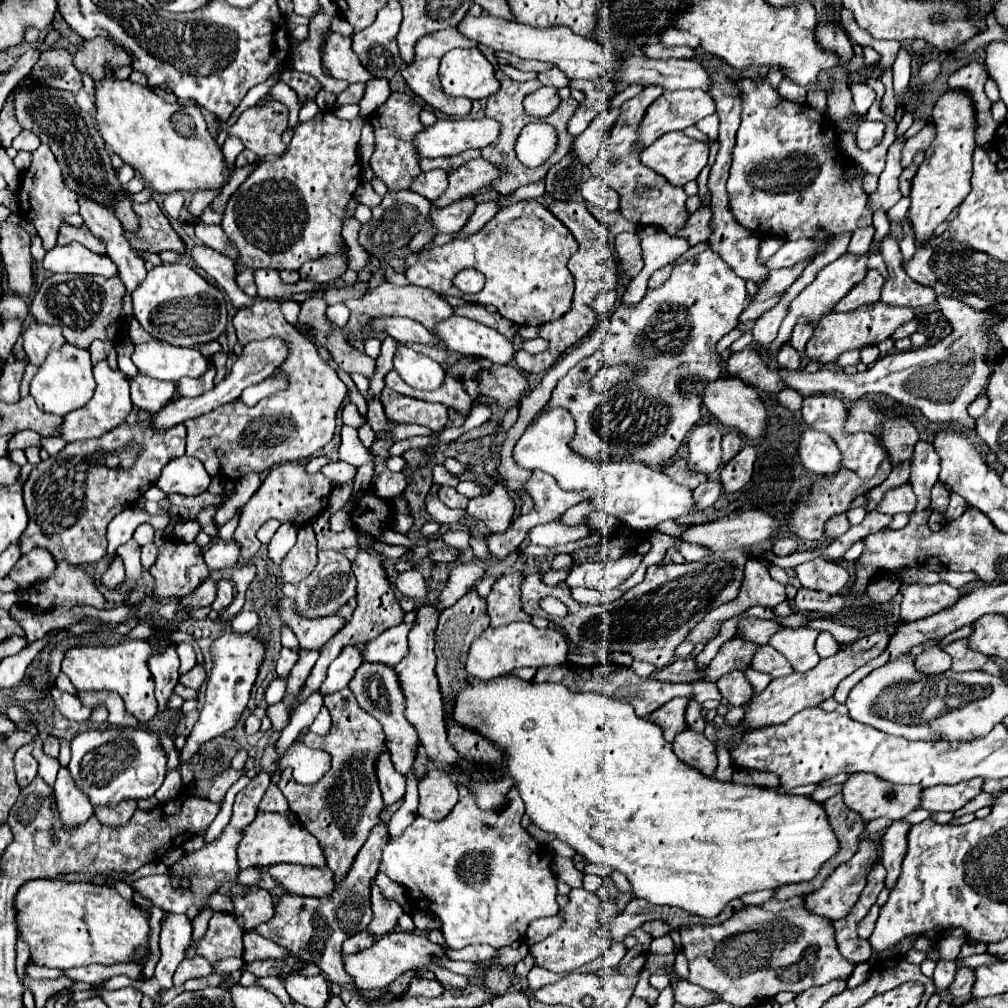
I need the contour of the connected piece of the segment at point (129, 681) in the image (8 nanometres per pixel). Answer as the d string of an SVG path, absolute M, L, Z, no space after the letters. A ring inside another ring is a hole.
M131 640L117 646L83 646L71 648L65 654L61 670L69 676L73 686L83 690L113 690L125 700L127 710L139 720L149 722L157 714L157 700L154 694L153 676L147 666L147 656L151 654L151 644L147 640Z

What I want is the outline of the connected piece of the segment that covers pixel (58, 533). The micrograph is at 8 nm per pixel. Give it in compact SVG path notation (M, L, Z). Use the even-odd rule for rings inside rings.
M123 422L123 426L109 430L101 438L71 442L59 454L49 456L47 460L39 462L31 470L29 480L23 486L23 500L27 506L27 514L29 514L29 524L21 538L21 552L25 554L31 548L41 546L41 548L49 550L55 560L69 560L75 566L95 564L101 558L105 558L107 556L107 538L105 538L107 524L119 512L133 506L151 486L155 486L163 466L171 458L185 454L185 438L187 438L187 430L183 424L173 426L171 430L139 430L139 424L129 426L127 422ZM69 474L85 474L83 496L77 500L79 506L73 508L73 500L71 500L71 512L79 512L79 518L71 528L69 528Z

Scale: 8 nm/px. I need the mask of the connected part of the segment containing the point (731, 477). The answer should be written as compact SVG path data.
M745 446L731 462L727 462L721 468L721 484L727 494L733 494L741 490L745 484L749 484L753 476L753 464L755 464L755 448Z

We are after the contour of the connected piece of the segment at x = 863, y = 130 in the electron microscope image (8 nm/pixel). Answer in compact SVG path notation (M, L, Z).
M861 120L859 128L857 128L857 146L861 150L871 150L873 146L877 146L883 138L883 130L885 124L883 122L869 122L869 120Z

